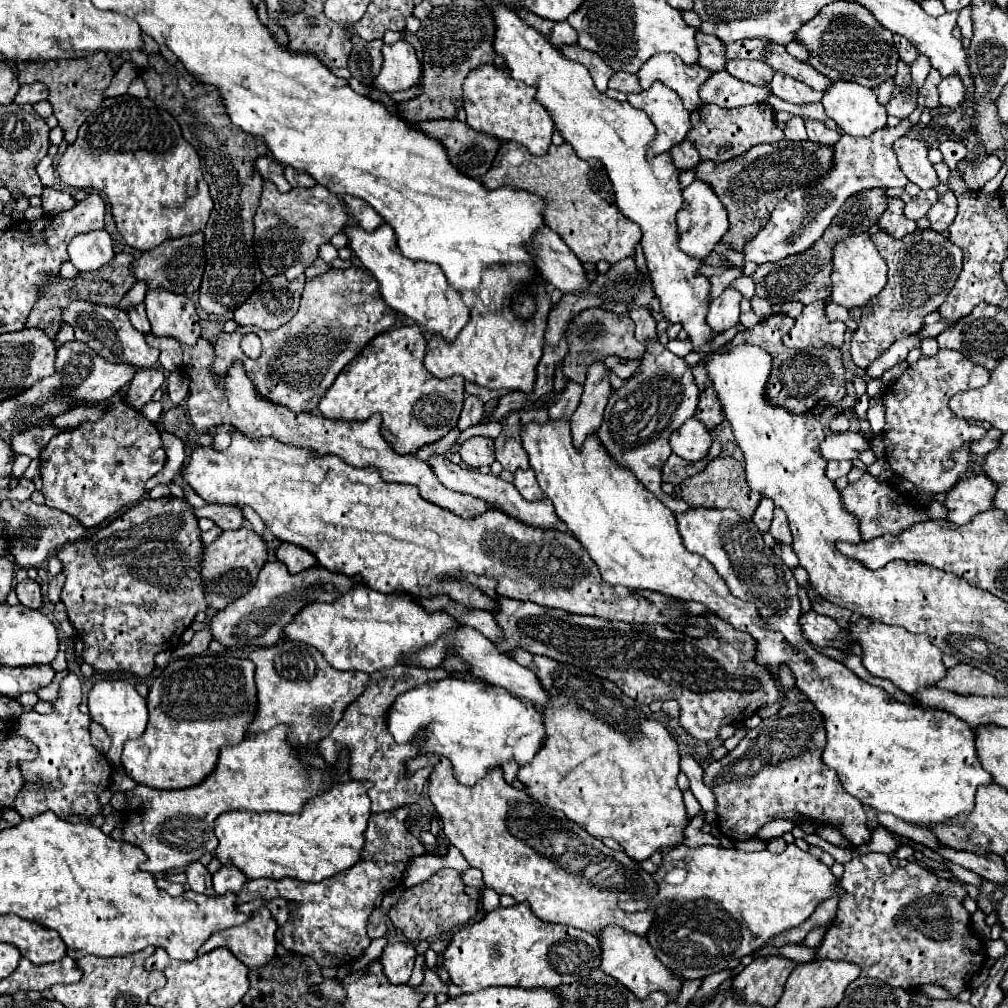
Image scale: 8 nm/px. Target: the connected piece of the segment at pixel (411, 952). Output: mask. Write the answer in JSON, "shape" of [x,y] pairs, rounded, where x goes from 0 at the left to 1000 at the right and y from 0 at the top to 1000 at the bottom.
{"shape":[[[386,936],[380,941],[378,957],[388,975],[404,975],[410,963],[414,943],[410,936]]]}

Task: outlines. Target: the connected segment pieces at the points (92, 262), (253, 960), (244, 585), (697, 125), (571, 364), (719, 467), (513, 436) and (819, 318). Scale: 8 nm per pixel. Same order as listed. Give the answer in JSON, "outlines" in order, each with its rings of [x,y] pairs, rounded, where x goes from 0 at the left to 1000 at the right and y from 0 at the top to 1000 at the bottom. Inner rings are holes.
{"outlines":[[[[104,227],[78,231],[68,241],[68,259],[78,269],[94,269],[108,261],[112,253],[112,241]]],[[[257,902],[245,916],[209,928],[199,938],[197,947],[215,939],[225,939],[247,961],[257,961],[273,951],[273,924],[275,916],[269,910],[267,902]]],[[[243,523],[233,527],[221,527],[209,541],[203,543],[201,551],[199,570],[203,574],[205,600],[217,606],[227,598],[231,598],[233,594],[237,594],[237,590],[243,590],[253,580],[253,574],[263,559],[265,559],[265,537],[257,529]]],[[[761,102],[745,104],[745,106],[729,106],[717,108],[711,104],[695,104],[686,112],[688,128],[682,132],[682,138],[691,146],[695,158],[705,158],[717,162],[731,154],[737,154],[743,146],[751,142],[765,142],[777,138],[777,130],[769,126],[767,108]],[[719,150],[719,154],[715,154]]],[[[578,307],[568,320],[564,320],[563,326],[563,338],[564,338],[564,350],[559,356],[559,372],[564,378],[570,378],[574,382],[580,380],[580,372],[586,360],[600,358],[604,352],[616,354],[616,356],[636,356],[640,350],[640,342],[634,340],[628,332],[628,320],[622,313],[612,313],[600,307]]],[[[713,451],[709,453],[695,469],[680,475],[676,479],[676,493],[678,497],[682,497],[686,503],[705,503],[705,505],[729,505],[737,515],[743,515],[755,493],[743,493],[743,483],[739,479],[739,467],[737,467],[737,459],[721,453],[721,451]]],[[[511,408],[507,410],[501,420],[499,428],[491,436],[491,455],[499,461],[503,467],[511,465],[525,465],[525,453],[519,445],[517,428],[521,420],[543,420],[543,408]]],[[[809,299],[799,303],[795,313],[789,316],[789,324],[779,332],[777,340],[785,346],[799,346],[799,344],[816,344],[818,340],[826,340],[834,344],[838,320],[836,318],[822,318],[818,313],[818,299]]]]}

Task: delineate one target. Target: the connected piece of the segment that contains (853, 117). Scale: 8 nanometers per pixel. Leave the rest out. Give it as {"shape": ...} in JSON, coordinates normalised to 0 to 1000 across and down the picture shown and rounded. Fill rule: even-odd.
{"shape":[[[826,80],[824,86],[818,90],[818,96],[816,96],[816,106],[818,106],[818,112],[842,134],[846,136],[858,136],[858,134],[864,134],[866,130],[878,126],[880,122],[880,110],[878,106],[870,100],[870,94],[866,92],[866,88],[862,86],[856,86],[852,82],[846,82],[846,80]]]}

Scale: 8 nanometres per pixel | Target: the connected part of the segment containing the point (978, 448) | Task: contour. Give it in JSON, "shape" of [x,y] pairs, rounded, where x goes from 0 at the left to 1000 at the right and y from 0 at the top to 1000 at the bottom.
{"shape":[[[981,426],[977,434],[973,434],[971,438],[967,438],[967,439],[963,441],[963,447],[969,449],[969,451],[979,451],[979,449],[983,449],[985,445],[991,443],[993,432],[995,432],[995,430],[993,430],[991,426]]]}

